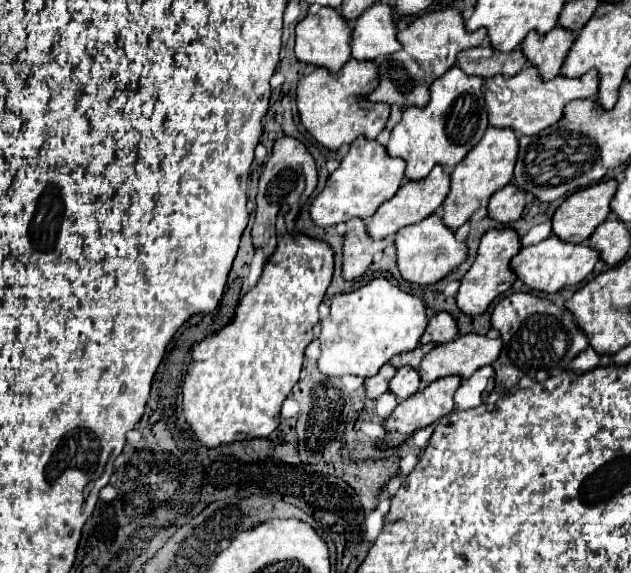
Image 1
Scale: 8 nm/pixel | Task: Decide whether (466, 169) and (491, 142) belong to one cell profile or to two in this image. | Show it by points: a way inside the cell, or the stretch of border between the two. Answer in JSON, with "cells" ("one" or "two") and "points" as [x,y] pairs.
{"cells":"one","points":[[467,170],[483,144]]}

